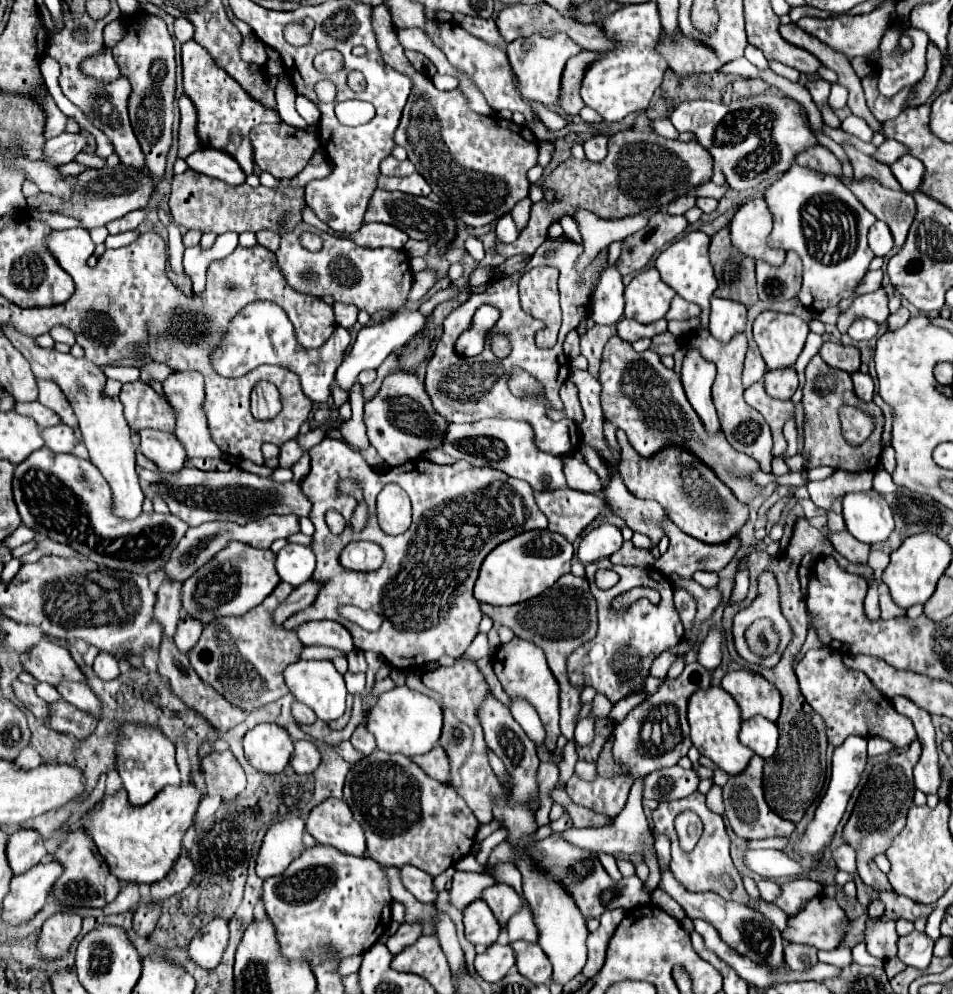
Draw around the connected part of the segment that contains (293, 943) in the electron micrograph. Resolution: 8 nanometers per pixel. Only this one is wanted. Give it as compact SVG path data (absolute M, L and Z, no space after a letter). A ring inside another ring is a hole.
M326 845L306 849L294 863L290 863L290 867L282 875L266 879L262 897L266 901L266 913L276 927L282 953L290 959L314 957L324 947L336 947L342 957L360 955L388 931L392 921L392 895L384 867L370 857L344 855L338 849Z

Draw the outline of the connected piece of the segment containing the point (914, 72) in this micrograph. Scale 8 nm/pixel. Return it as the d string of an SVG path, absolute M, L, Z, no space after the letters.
M892 29L882 37L882 45L878 47L880 57L876 59L876 73L878 73L878 91L884 97L896 95L902 87L918 83L926 73L926 45L928 37L920 29L904 29L912 39L914 47L908 53L898 53L898 39L900 29Z

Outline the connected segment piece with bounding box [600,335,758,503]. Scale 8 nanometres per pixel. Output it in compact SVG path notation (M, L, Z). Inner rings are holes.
M618 335L610 337L602 355L600 383L604 419L622 429L642 457L652 457L666 445L686 447L712 467L742 503L748 503L758 493L758 485L748 479L748 473L758 469L758 463L730 447L722 433L708 435L704 431L702 421L686 399L680 377L672 369L666 369L654 351L648 349L644 353L636 353L628 341L622 341Z

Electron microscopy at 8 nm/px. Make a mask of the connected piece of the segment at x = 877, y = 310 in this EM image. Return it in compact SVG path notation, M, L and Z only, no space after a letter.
M878 289L874 293L858 295L852 301L852 305L838 317L836 325L838 325L840 333L846 333L856 317L868 317L868 319L874 319L874 321L886 321L888 315L890 315L888 297L886 297L884 289Z

